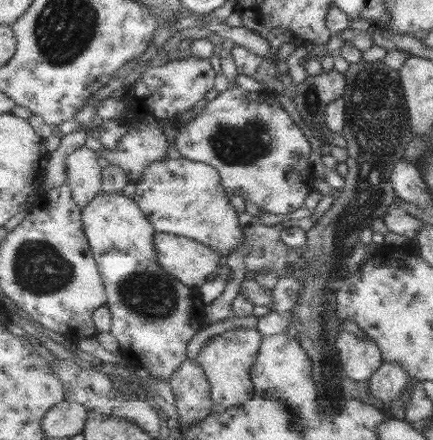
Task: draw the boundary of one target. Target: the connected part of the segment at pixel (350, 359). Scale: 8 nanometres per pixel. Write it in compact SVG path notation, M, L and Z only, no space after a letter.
M342 330L337 343L341 367L355 381L370 383L386 362L383 351L371 338L360 338Z

